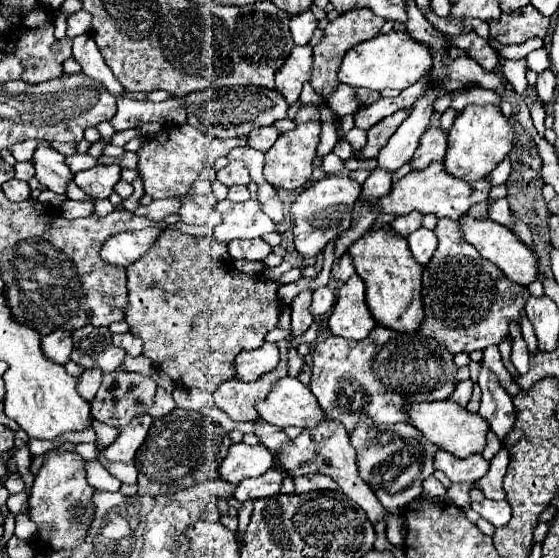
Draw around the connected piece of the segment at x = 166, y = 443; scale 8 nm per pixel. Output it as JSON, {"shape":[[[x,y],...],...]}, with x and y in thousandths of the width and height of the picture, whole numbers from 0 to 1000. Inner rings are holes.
{"shape":[[[311,731],[293,749],[279,749],[268,763],[268,778],[258,789],[258,832],[247,832],[250,871],[261,875],[261,885],[311,885],[343,867],[361,867],[369,860],[390,857],[390,835],[397,821],[408,814],[415,789],[408,774],[365,746],[361,738],[340,738],[326,731]],[[261,842],[261,849],[254,849]]]}

